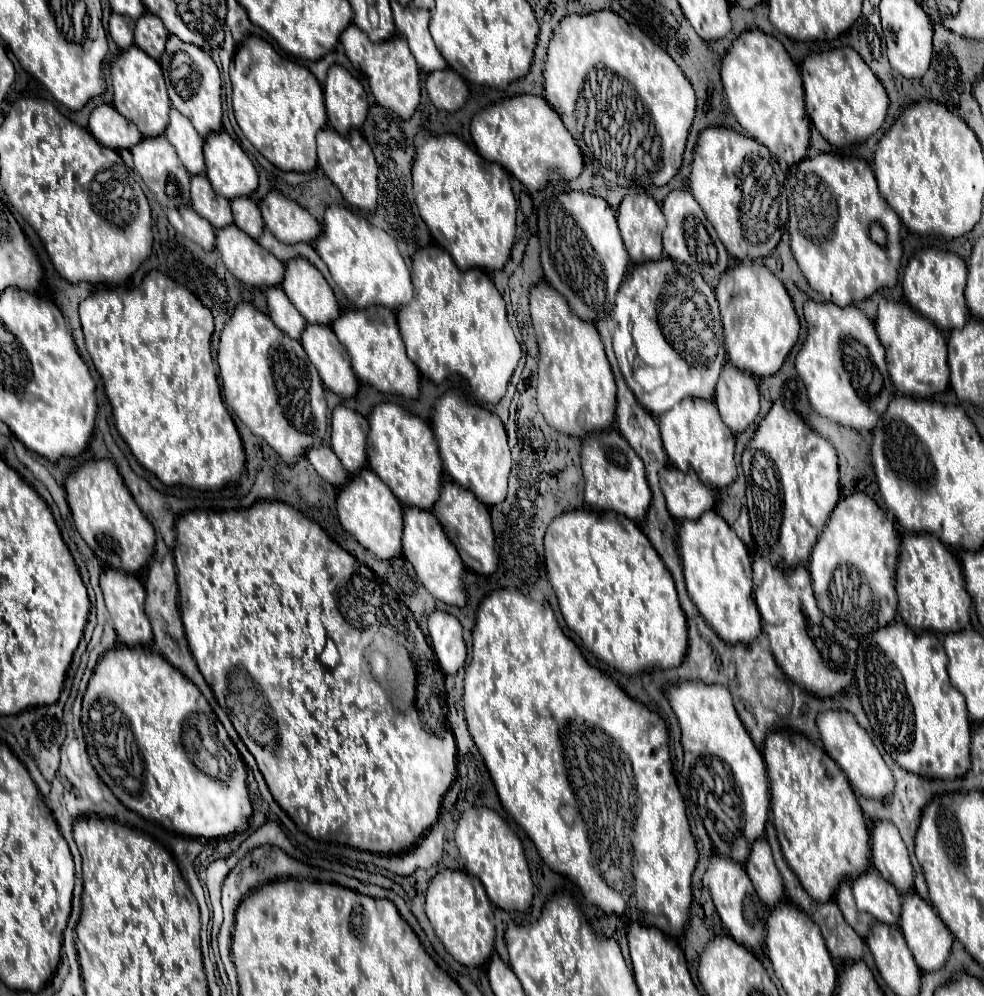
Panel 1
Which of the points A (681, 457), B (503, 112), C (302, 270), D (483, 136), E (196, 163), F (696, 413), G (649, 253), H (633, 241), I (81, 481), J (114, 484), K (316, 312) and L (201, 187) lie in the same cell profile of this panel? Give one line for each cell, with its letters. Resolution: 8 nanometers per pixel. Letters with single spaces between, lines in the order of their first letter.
A F
B D
C K
E
G H
I J
L

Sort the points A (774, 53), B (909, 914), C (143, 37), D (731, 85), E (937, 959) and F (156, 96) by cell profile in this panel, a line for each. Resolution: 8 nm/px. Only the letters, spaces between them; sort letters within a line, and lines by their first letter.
A D
B E
C
F

